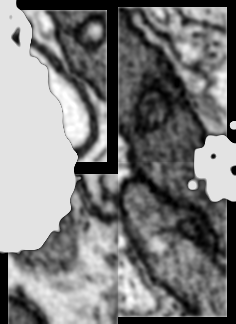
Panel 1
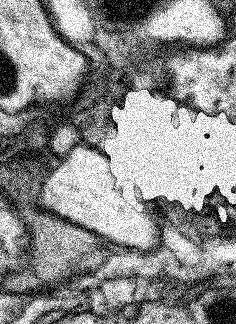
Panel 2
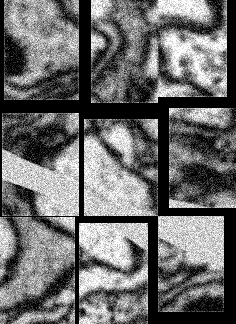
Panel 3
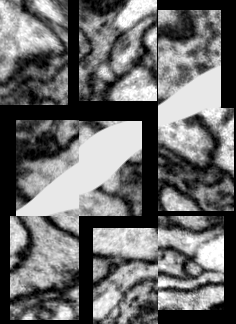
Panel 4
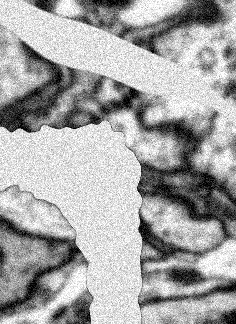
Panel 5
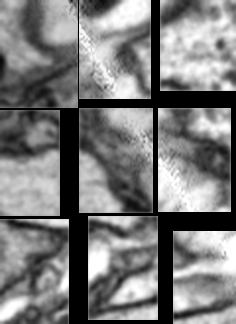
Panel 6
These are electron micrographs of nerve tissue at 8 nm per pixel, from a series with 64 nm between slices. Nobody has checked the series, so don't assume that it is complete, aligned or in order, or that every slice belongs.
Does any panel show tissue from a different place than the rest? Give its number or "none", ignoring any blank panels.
1

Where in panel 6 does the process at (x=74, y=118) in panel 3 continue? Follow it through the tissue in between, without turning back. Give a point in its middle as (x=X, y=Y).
(x=38, y=131)

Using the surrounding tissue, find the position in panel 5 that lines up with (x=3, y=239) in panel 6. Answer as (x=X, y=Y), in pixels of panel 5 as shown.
(x=1, y=250)

